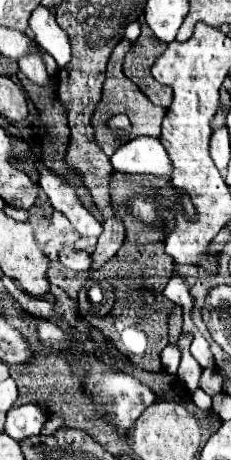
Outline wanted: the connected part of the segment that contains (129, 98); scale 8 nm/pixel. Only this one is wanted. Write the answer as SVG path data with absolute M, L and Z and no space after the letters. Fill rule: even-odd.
M121 40L121 42L115 46L115 50L113 50L109 62L107 62L107 78L105 78L105 82L103 82L101 100L99 100L99 104L97 104L97 108L95 108L93 116L91 116L91 124L93 124L93 128L95 128L95 142L101 146L101 150L103 150L107 156L111 156L111 154L113 154L121 144L125 144L127 140L133 140L133 138L137 138L137 136L155 136L155 138L161 136L161 120L163 120L163 116L165 116L165 108L155 106L155 104L137 88L137 84L133 84L133 82L123 74L123 58L125 58L125 54L129 52L129 48L131 48L131 44L129 44L127 40ZM113 114L127 114L127 116L129 116L133 130L131 130L127 136L109 134L109 130L107 130L107 118L113 116Z

